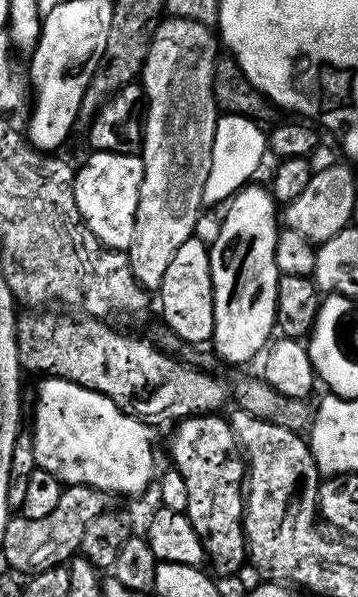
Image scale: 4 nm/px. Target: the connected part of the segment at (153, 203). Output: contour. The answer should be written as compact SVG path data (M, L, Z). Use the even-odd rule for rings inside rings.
M169 16L157 24L152 34L152 45L148 49L148 58L144 64L142 74L142 88L146 94L146 120L144 122L144 148L142 150L142 160L144 162L144 182L140 192L140 203L138 205L138 219L136 220L136 238L130 250L130 260L132 270L137 281L144 286L145 290L159 290L160 284L166 279L166 271L170 271L170 263L174 263L174 255L184 246L187 241L193 240L197 236L196 224L200 221L200 212L206 209L204 203L204 192L206 183L210 180L210 167L214 167L214 135L218 135L218 123L222 116L222 110L216 104L214 95L214 71L216 63L222 56L222 45L217 34L207 25L200 21L192 21L188 17Z

